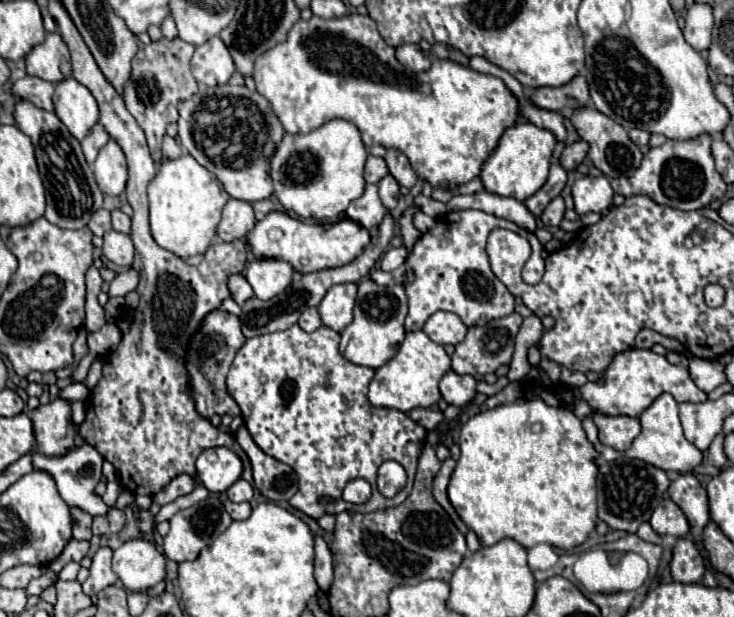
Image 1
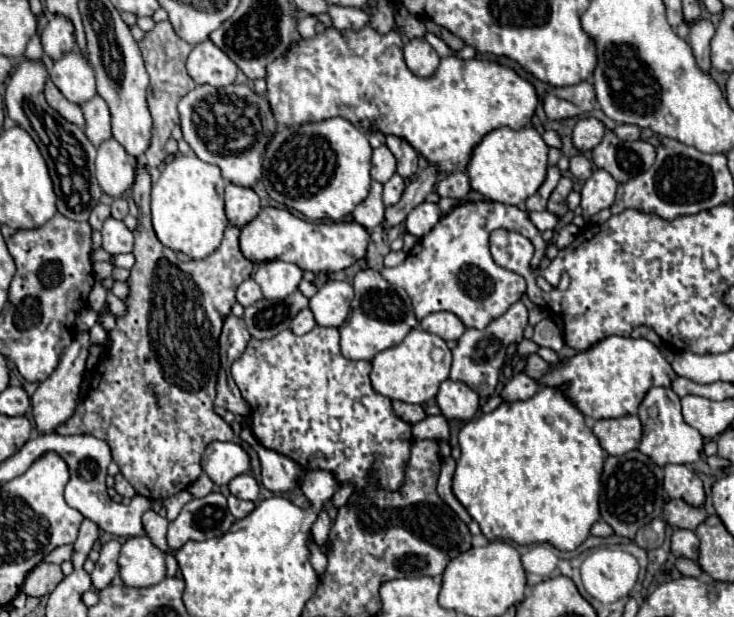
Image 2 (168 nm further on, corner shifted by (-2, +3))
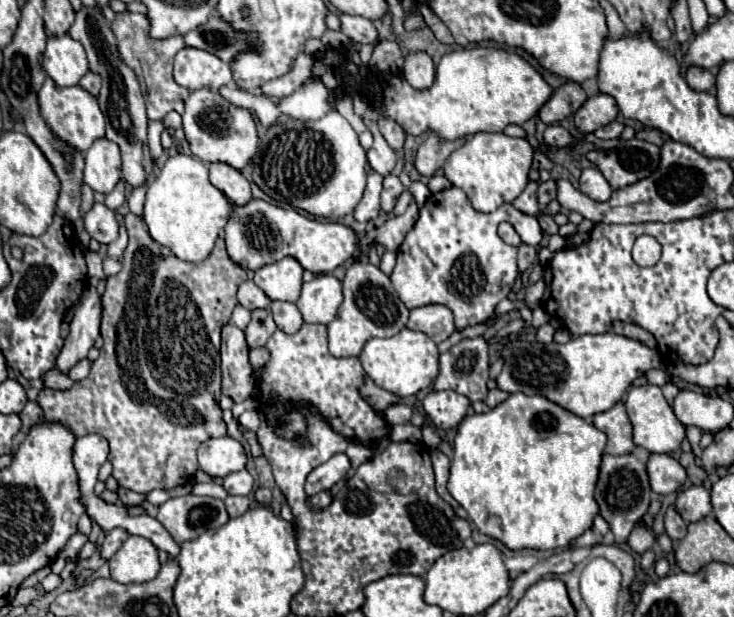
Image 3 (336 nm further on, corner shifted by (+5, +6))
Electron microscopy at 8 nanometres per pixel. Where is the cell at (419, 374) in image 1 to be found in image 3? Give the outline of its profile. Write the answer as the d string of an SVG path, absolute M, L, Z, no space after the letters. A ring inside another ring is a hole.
M403 328L391 338L371 338L359 354L365 374L383 390L397 396L415 396L433 384L439 374L439 350L437 344L423 332L413 332Z

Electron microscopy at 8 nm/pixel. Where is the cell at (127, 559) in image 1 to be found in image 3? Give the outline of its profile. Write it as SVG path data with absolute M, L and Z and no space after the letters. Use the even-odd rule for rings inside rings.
M129 536L109 560L111 578L123 584L153 580L159 572L157 548L143 536Z

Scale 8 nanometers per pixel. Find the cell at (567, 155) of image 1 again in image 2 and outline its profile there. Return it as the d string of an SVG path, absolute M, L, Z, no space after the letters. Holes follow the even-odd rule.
M580 119L574 127L574 135L572 135L572 141L574 141L574 147L580 151L580 153L588 153L592 151L604 137L604 131L606 127L598 121L598 119Z

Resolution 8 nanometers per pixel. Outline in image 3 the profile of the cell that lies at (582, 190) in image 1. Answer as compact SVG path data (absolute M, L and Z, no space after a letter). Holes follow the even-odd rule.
M587 168L583 170L581 178L579 178L579 188L585 196L597 200L597 202L605 202L611 198L611 186L607 184L607 180L601 176L601 172L597 168Z

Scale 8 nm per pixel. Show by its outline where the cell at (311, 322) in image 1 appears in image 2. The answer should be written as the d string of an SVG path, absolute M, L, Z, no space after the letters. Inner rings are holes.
M306 307L306 309L302 309L296 317L294 317L294 321L292 321L292 325L290 325L290 329L296 333L296 335L304 335L304 333L308 333L308 331L312 331L316 327L316 321L314 321L314 315L312 315L312 311Z

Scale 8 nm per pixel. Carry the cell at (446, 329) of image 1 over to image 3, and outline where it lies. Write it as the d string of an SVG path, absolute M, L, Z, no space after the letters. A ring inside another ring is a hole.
M427 304L427 306L413 308L409 314L407 328L427 334L437 344L447 340L455 332L453 314L443 304Z

